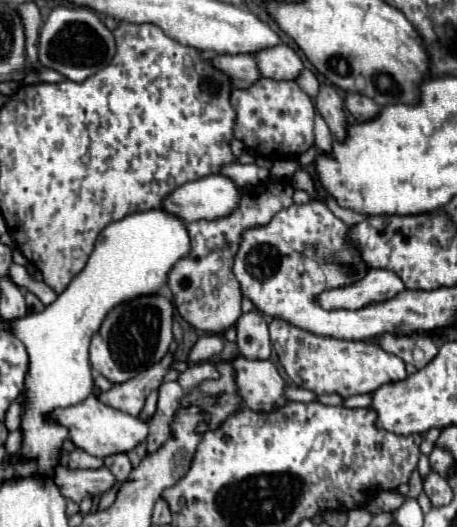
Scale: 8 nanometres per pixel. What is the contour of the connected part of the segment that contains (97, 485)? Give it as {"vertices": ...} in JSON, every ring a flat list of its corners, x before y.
{"vertices":[[64,465,54,467,54,483,62,491,64,499,80,503,86,495,102,495,114,483,114,475,106,467,98,469,68,469]]}

